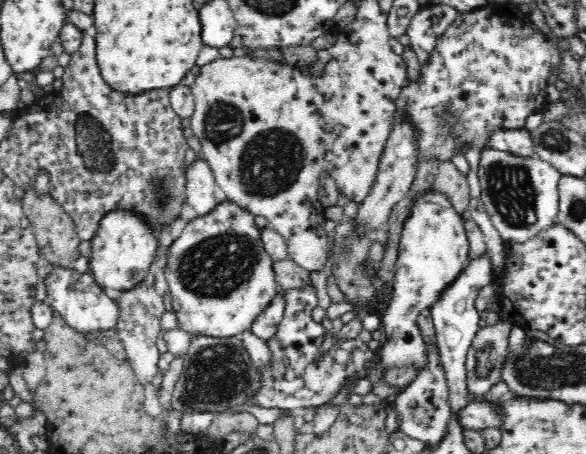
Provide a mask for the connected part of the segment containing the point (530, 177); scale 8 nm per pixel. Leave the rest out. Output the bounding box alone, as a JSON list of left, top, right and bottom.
[478,147,562,244]

